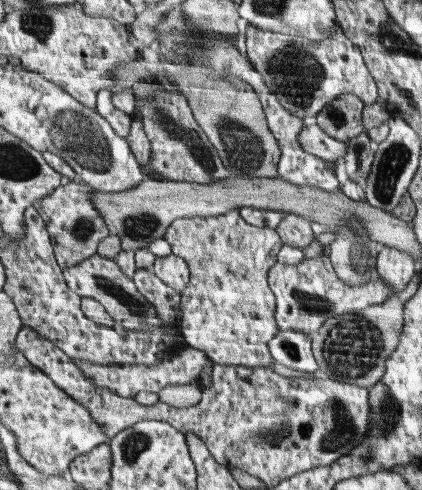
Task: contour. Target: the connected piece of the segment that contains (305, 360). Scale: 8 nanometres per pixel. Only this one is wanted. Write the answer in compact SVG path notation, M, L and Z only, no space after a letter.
M279 330L269 342L275 362L293 370L320 373L320 363L312 349L313 337L304 331Z

